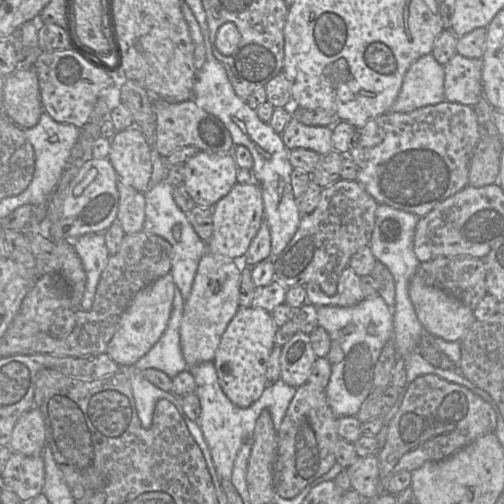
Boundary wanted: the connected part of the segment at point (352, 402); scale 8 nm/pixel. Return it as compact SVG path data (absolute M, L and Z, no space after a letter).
M379 294L366 297L351 307L316 307L318 326L324 328L331 339L326 356L331 365L331 376L325 388L329 406L337 418L356 416L374 389L374 368L381 351L394 336L393 310Z

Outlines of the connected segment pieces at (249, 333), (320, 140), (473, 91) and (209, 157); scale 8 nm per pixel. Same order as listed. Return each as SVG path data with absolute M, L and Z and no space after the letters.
M252 306L239 307L220 339L213 359L218 382L228 399L239 408L252 405L267 387L267 362L275 346L277 329L271 312Z
M293 115L281 133L281 138L290 151L295 148L313 150L323 156L332 151L332 127L307 126Z
M456 52L443 67L445 101L474 107L484 97L482 92L481 59L467 58Z
M198 151L183 164L183 185L197 206L212 208L237 183L233 154Z

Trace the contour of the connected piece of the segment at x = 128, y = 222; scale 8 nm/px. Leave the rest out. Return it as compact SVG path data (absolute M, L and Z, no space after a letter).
M117 180L119 207L117 222L126 235L139 233L145 220L145 195Z

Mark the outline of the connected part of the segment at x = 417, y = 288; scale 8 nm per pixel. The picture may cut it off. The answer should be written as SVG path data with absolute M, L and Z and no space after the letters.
M418 275L411 278L408 292L422 326L435 337L459 342L476 321L473 311L464 303L426 285Z

